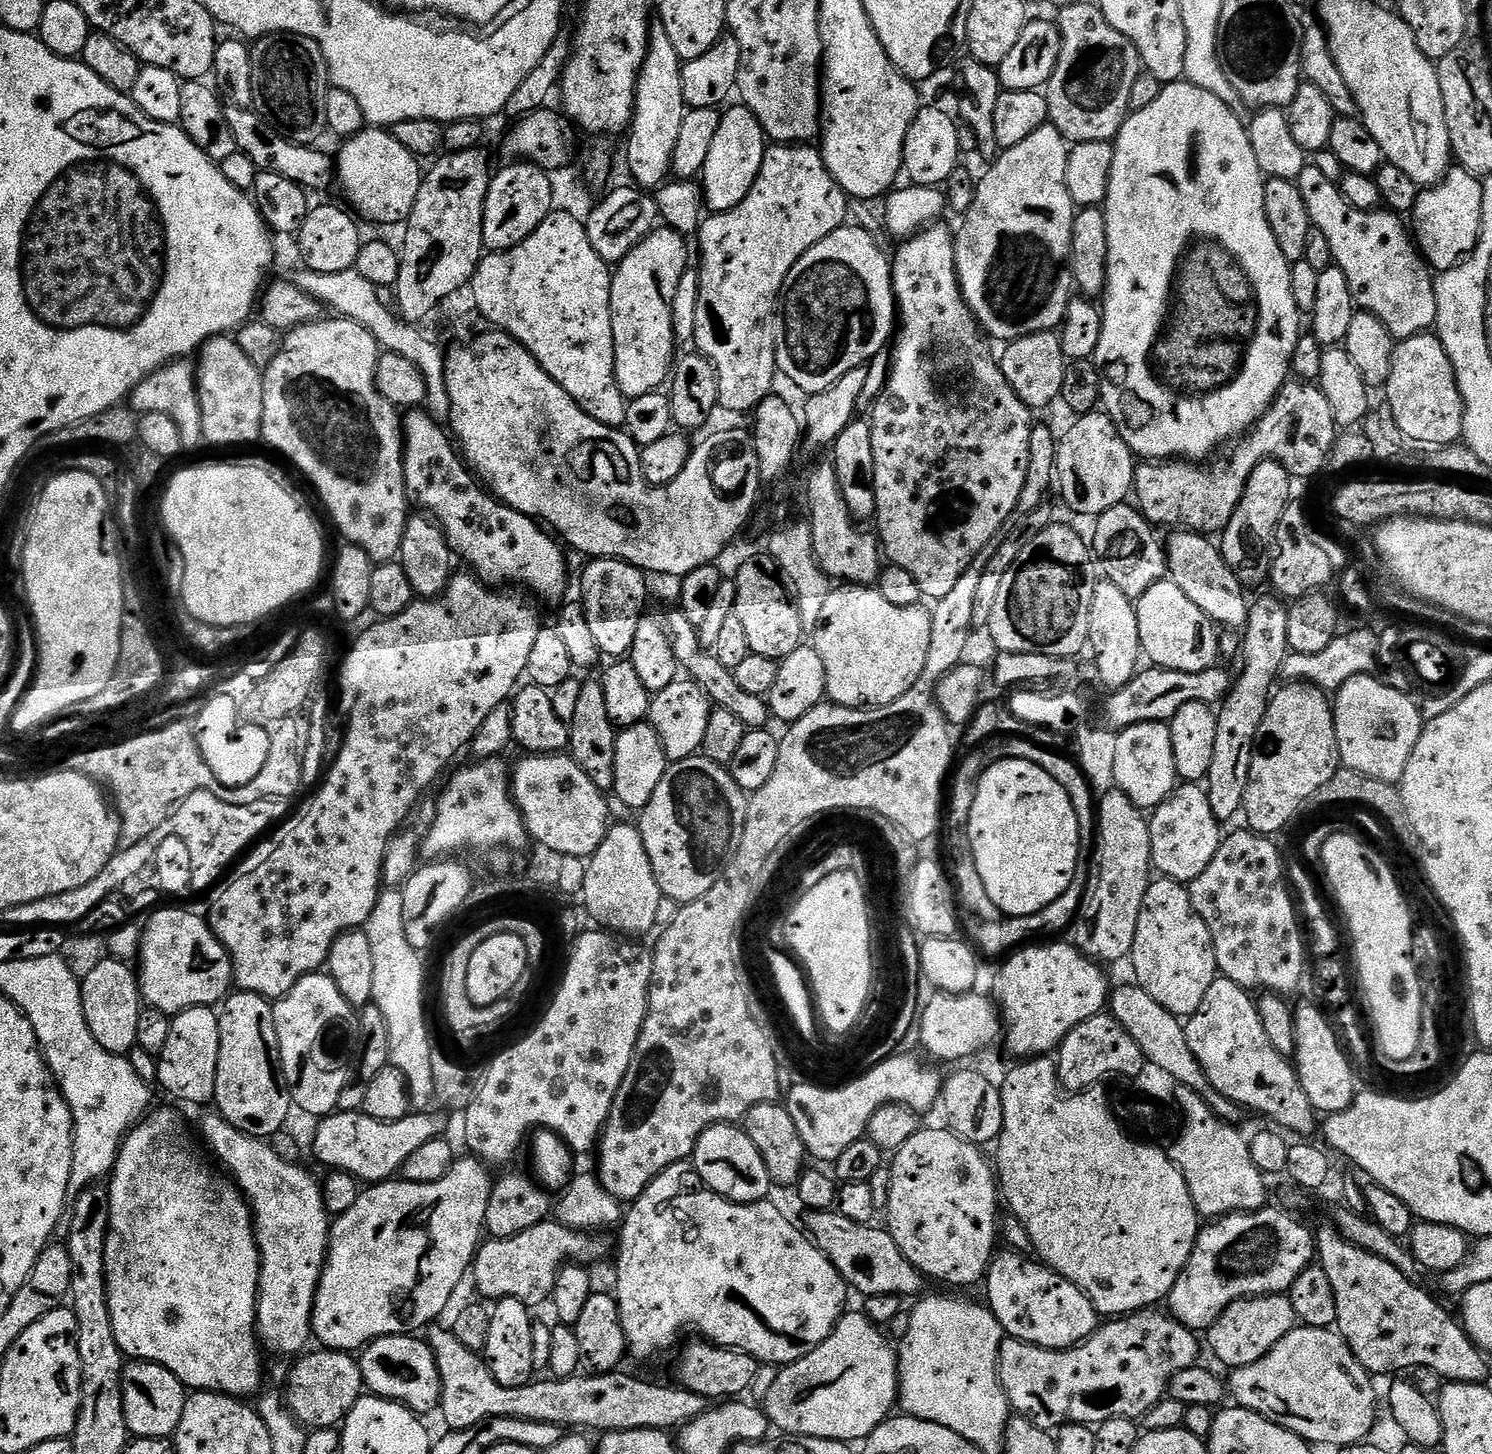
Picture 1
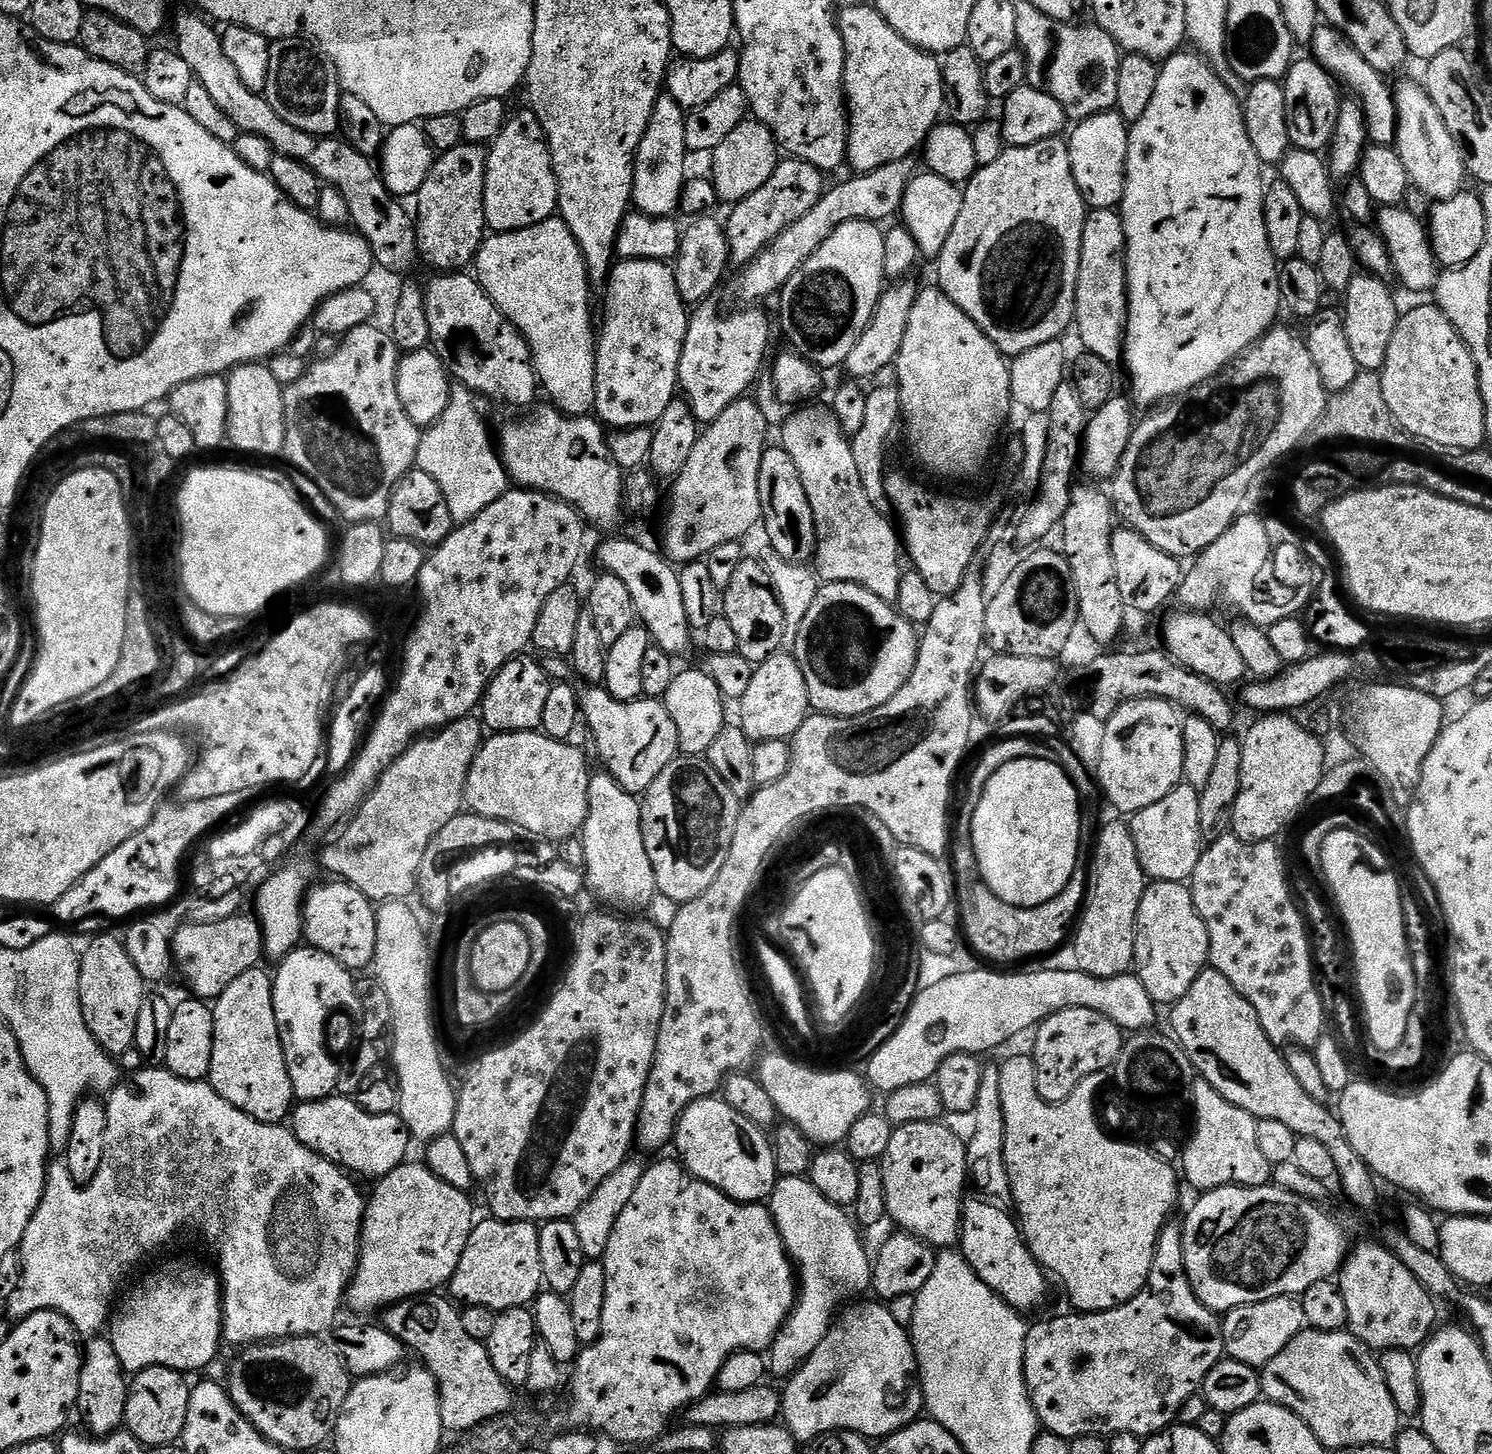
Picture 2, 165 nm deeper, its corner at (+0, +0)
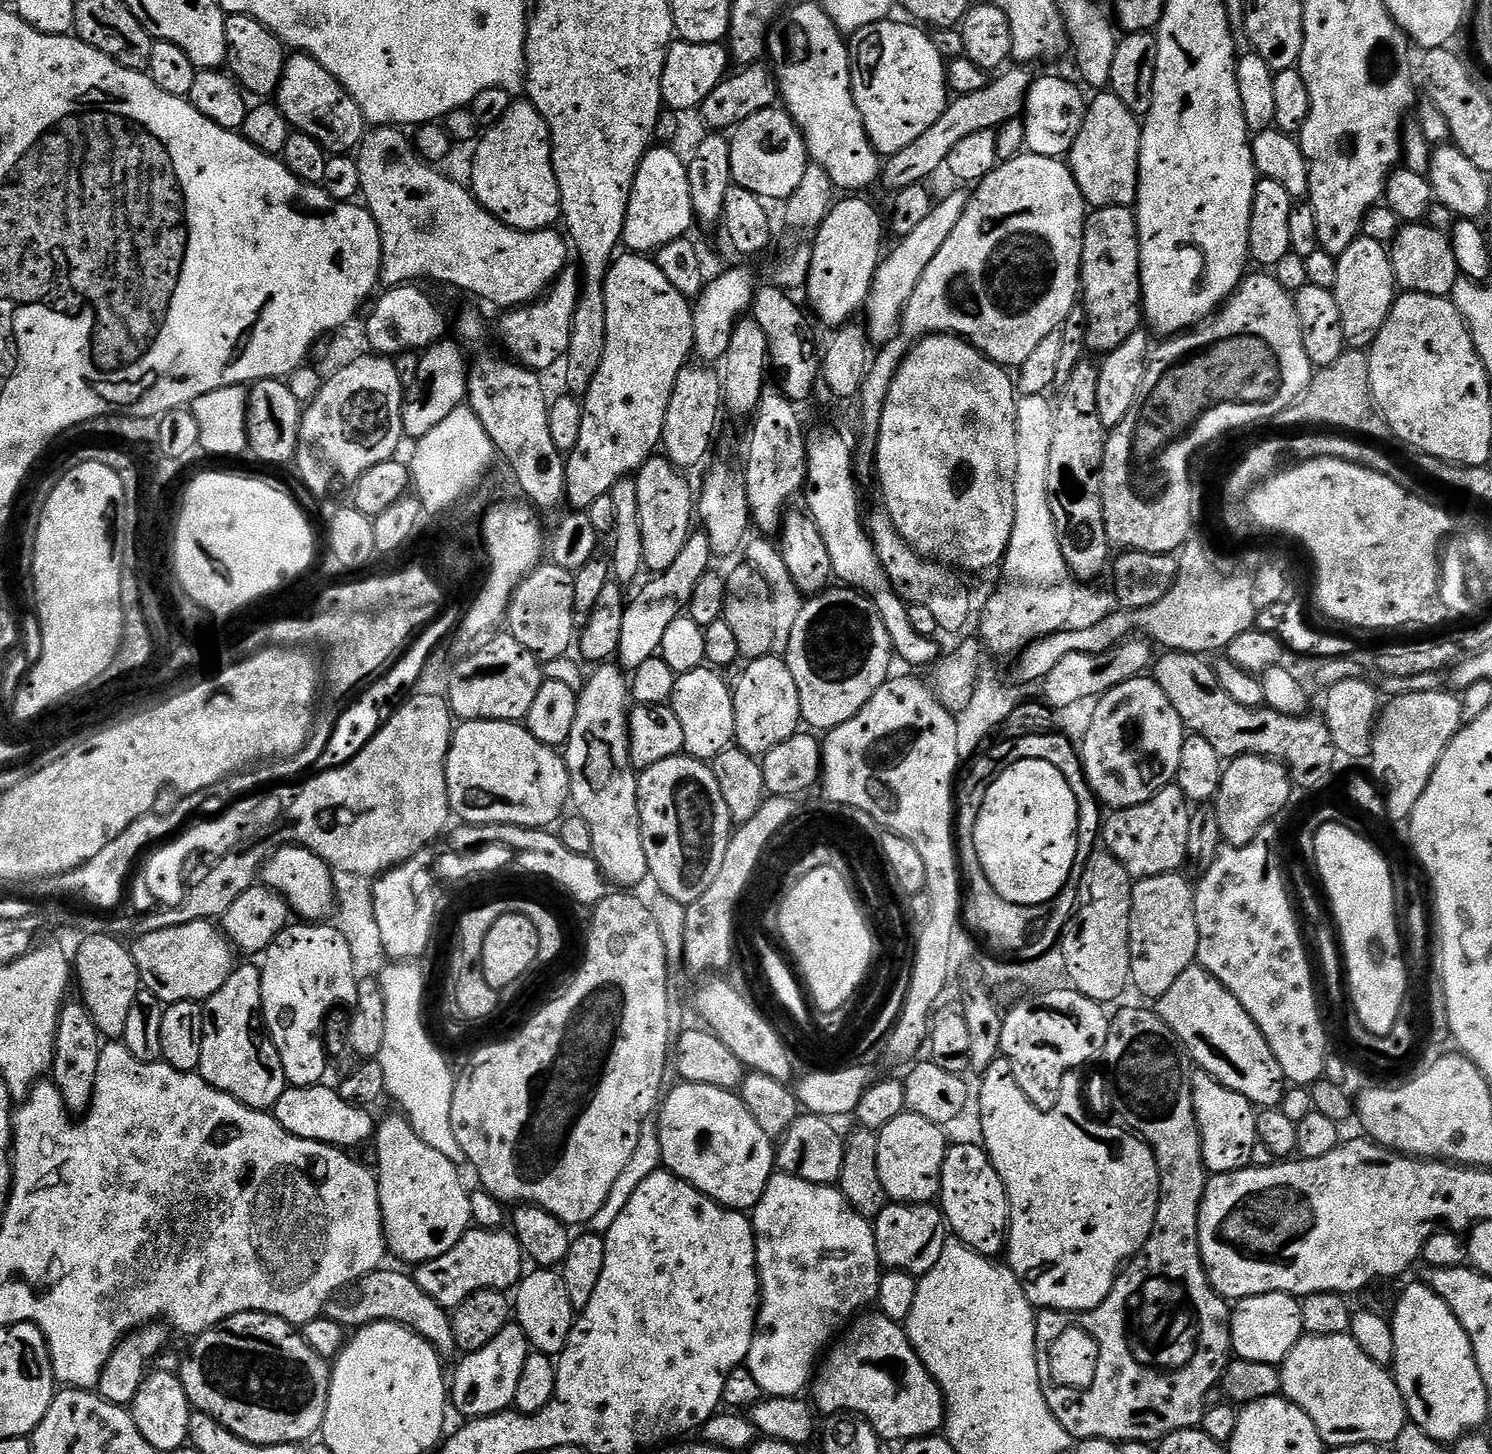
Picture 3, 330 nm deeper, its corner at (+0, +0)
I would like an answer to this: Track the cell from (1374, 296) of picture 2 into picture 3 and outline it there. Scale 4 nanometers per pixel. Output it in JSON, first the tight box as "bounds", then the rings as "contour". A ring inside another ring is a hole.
{"bounds":[1334,238,1398,350],"contour":[[[1357,238],[1337,259],[1336,265],[1338,282],[1334,291],[1338,311],[1342,313],[1344,343],[1349,349],[1367,350],[1372,347],[1374,338],[1378,338],[1378,330],[1382,330],[1398,295],[1389,249],[1373,240]]]}

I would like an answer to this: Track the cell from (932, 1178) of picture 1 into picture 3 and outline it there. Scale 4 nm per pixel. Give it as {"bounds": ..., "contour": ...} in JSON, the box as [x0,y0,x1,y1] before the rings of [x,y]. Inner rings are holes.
{"bounds":[876,1110,950,1198],"contour":[[[907,1110],[894,1118],[894,1122],[886,1122],[886,1126],[879,1129],[876,1138],[878,1178],[882,1178],[882,1186],[890,1198],[895,1197],[896,1192],[939,1193],[942,1162],[950,1147],[944,1132],[941,1125]]]}

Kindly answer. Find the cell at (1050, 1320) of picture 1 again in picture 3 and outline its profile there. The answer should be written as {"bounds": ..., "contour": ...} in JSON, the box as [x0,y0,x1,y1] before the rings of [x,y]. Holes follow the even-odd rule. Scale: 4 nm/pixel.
{"bounds":[938,1143,1008,1258],"contour":[[[979,1143],[949,1147],[940,1171],[938,1204],[951,1235],[978,1254],[996,1258],[1005,1251],[1008,1235],[1008,1191],[994,1170],[988,1151]]]}

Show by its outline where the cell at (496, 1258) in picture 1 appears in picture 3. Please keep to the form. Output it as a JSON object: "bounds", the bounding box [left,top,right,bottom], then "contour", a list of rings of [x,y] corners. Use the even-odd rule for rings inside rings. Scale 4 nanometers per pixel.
{"bounds":[414,1226,526,1310],"contour":[[[472,1226],[453,1248],[446,1250],[446,1254],[442,1254],[437,1260],[415,1265],[414,1279],[418,1286],[422,1286],[422,1290],[426,1290],[426,1294],[430,1294],[430,1298],[434,1298],[434,1302],[438,1302],[445,1310],[455,1310],[463,1300],[476,1292],[515,1289],[525,1275],[524,1264],[526,1265],[525,1254],[511,1231]]]}

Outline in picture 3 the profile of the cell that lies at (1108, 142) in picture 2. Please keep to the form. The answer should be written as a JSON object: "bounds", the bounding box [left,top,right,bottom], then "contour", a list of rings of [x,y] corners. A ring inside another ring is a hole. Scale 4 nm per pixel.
{"bounds":[1066,90,1141,208],"contour":[[[1104,90],[1093,95],[1087,105],[1082,130],[1078,130],[1078,138],[1074,142],[1066,160],[1070,165],[1074,178],[1078,182],[1078,190],[1082,190],[1085,205],[1097,208],[1126,208],[1135,205],[1136,187],[1140,184],[1140,134],[1141,121],[1112,91]]]}

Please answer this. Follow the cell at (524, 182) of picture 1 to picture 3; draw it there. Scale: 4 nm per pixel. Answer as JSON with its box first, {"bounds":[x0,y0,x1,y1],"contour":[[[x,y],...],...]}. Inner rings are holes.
{"bounds":[470,99,561,232],"contour":[[[517,99],[504,117],[479,137],[476,146],[470,191],[491,216],[519,232],[543,232],[561,219],[548,127],[531,100]]]}

